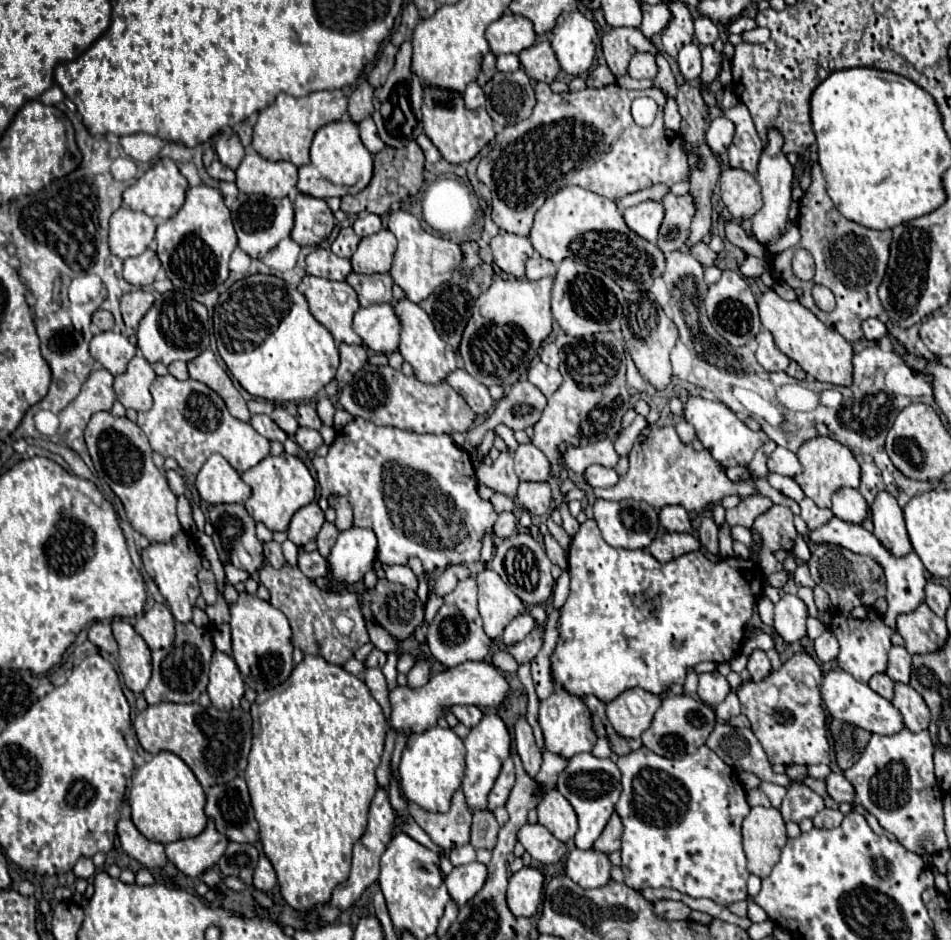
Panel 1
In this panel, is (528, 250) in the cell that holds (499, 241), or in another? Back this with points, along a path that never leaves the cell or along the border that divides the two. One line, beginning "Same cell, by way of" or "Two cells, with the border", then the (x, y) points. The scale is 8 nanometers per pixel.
Same cell, by way of (512, 246)

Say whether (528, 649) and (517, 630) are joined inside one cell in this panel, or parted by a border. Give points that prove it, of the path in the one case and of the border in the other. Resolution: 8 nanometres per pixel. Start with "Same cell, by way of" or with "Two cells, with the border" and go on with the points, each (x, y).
Two cells, with the border (502, 638), (505, 644), (518, 644), (520, 641), (523, 641), (532, 631), (539, 629), (540, 625)

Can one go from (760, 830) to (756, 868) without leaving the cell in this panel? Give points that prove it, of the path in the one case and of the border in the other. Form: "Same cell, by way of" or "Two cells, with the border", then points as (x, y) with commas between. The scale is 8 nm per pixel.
Same cell, by way of (757, 849)

